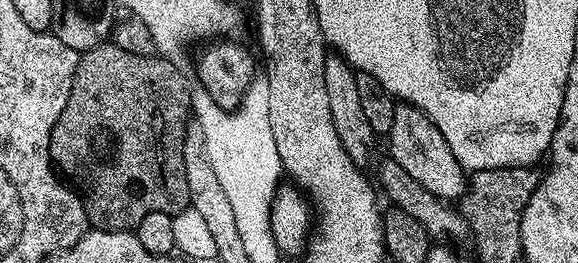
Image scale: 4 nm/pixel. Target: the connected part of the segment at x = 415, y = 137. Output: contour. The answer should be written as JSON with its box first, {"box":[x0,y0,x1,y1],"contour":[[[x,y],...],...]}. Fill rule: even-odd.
{"box":[389,103,468,203],"contour":[[[406,103],[396,104],[393,115],[393,127],[389,134],[391,140],[390,160],[401,163],[425,191],[429,191],[440,201],[455,203],[462,198],[467,190],[468,174],[465,172],[459,160],[449,151],[449,143],[437,131],[437,127],[417,107]]]}

